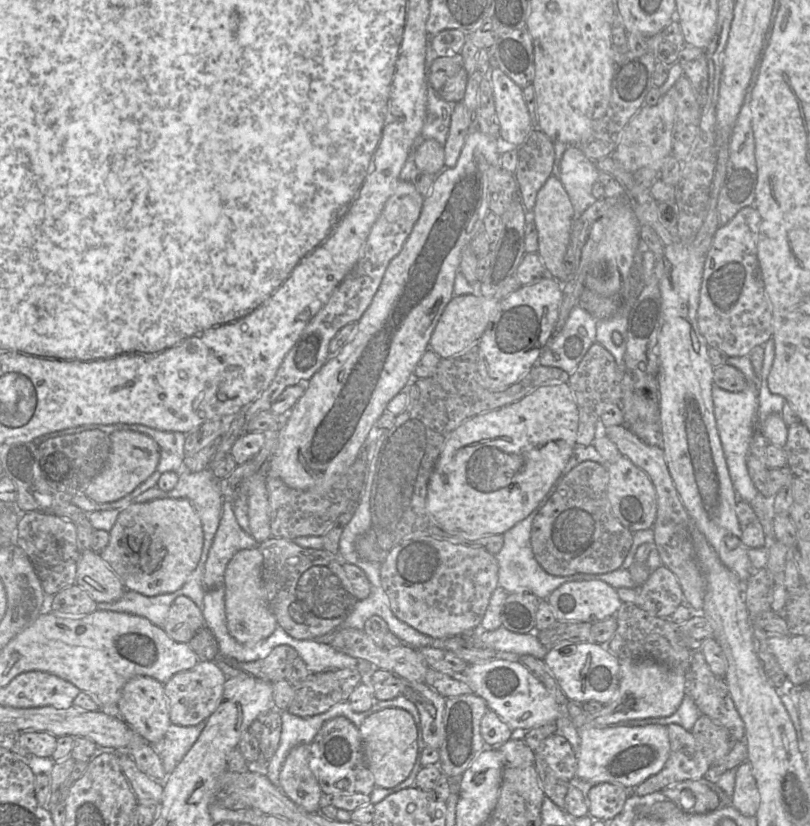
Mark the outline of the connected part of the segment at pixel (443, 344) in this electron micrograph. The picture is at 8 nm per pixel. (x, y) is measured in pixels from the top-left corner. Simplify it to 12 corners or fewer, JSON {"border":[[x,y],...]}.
{"border":[[453,296],[431,334],[442,359],[477,345],[499,301]]}

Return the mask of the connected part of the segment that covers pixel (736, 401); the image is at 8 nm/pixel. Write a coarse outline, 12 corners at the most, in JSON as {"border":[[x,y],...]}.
{"border":[[749,356],[727,363],[746,378],[742,392],[712,386],[714,415],[728,471],[776,541],[774,506],[747,468],[758,426],[760,377]]}

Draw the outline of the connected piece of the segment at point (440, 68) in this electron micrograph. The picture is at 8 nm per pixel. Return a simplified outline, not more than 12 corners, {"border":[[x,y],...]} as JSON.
{"border":[[460,53],[432,57],[430,89],[462,101],[469,75]]}

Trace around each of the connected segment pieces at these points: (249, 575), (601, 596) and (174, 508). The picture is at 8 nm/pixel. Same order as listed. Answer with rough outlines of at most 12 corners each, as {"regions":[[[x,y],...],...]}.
{"regions":[[[257,548],[224,574],[227,629],[246,646],[277,627]],[[600,580],[566,582],[546,600],[556,621],[615,616],[617,590]],[[188,499],[133,502],[98,554],[127,591],[173,593],[200,561]]]}

